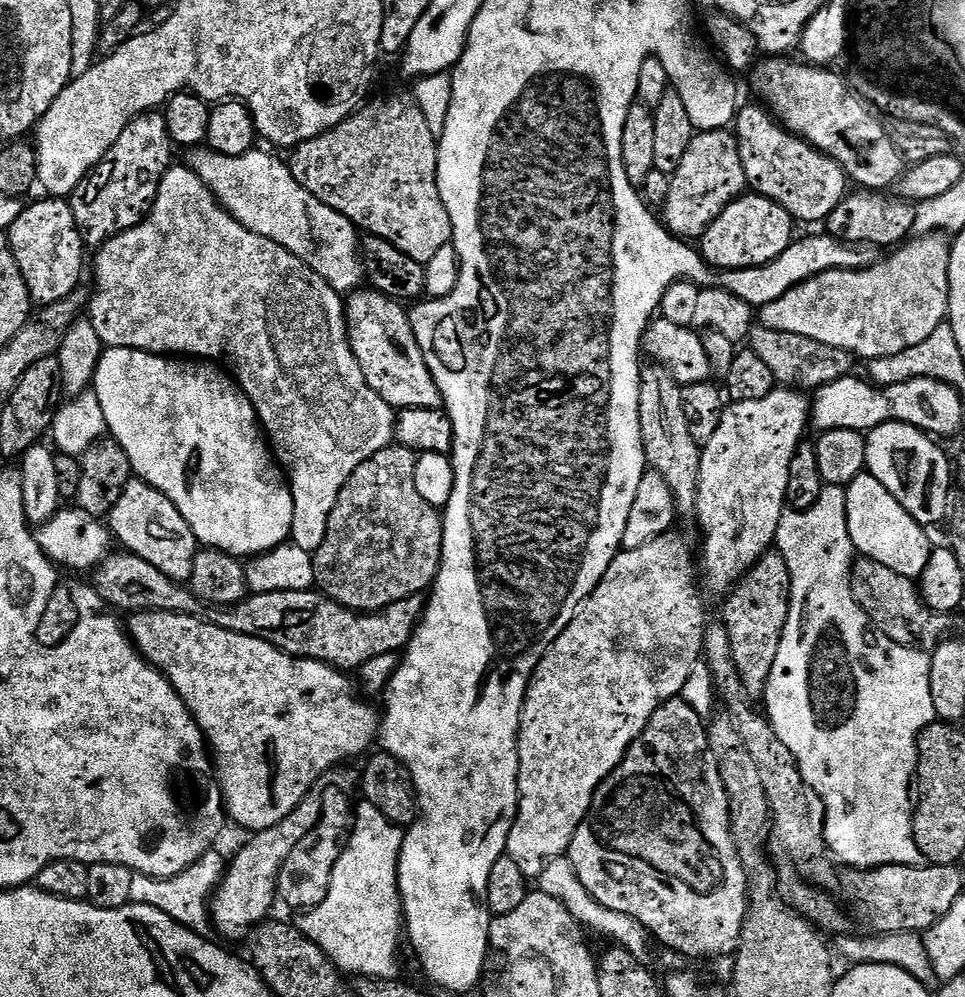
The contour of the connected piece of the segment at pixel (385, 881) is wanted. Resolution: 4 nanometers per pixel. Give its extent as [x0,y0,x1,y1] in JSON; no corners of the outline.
[295,802,405,980]

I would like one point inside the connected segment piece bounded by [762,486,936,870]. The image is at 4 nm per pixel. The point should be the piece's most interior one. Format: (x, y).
(850, 704)

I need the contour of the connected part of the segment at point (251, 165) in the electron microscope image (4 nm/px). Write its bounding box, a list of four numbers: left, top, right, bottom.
[186,146,365,294]

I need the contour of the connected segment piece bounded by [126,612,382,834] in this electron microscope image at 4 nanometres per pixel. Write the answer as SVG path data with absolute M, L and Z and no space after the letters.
M133 612L127 617L126 631L141 656L163 674L174 686L174 690L182 698L182 702L196 719L200 733L210 749L210 760L214 765L214 780L220 790L220 798L224 802L224 810L229 821L232 820L248 834L262 830L270 830L270 826L278 826L286 814L293 812L306 798L308 793L317 787L316 779L327 777L328 773L339 769L343 760L352 760L355 756L363 757L368 747L377 743L380 734L381 713L371 708L367 699L358 695L357 689L347 680L345 673L338 668L331 668L317 660L301 660L298 656L287 656L282 650L270 646L270 642L262 642L258 638L250 638L246 634L234 634L230 630L222 630L218 625L204 618L170 614L169 612Z

